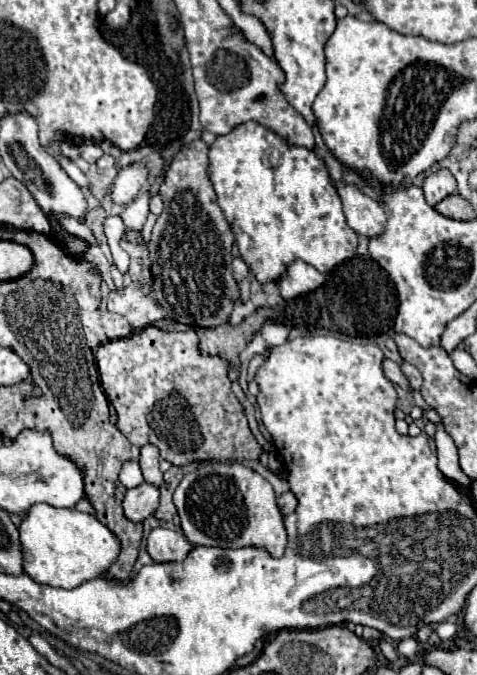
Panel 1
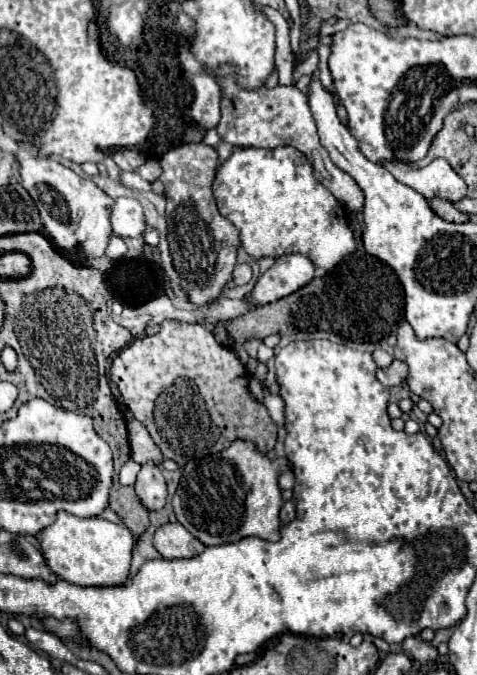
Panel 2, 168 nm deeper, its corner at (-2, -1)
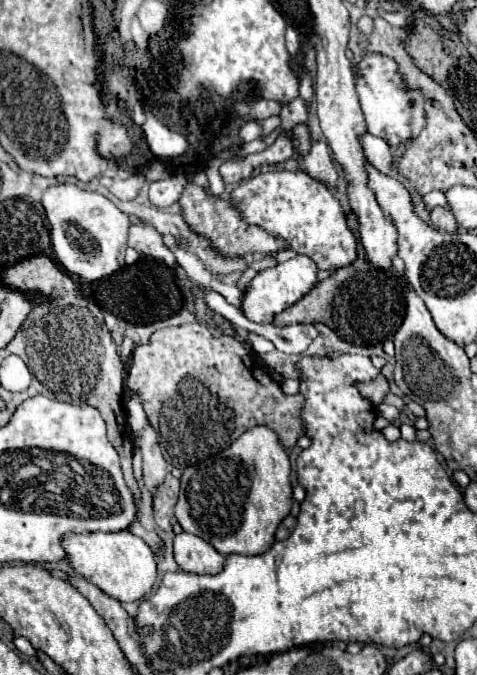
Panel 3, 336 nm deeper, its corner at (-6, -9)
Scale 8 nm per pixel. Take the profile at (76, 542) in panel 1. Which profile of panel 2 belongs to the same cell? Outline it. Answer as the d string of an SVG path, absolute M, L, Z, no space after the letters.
M60 511L56 513L54 523L38 533L38 539L46 565L56 577L72 585L122 585L128 579L132 547L136 541L124 525L110 523L100 517L80 519Z

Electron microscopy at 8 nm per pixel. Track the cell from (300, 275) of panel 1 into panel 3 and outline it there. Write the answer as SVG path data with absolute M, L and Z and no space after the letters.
M298 255L290 261L284 261L284 263L278 263L274 267L260 271L250 281L248 289L244 291L242 313L254 323L272 323L274 315L282 313L284 309L288 309L290 305L300 301L316 285L316 271L318 271L316 263L306 255Z

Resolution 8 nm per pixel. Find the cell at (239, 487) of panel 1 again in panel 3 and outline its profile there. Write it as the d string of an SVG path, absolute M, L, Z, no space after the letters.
M256 425L242 433L228 449L218 455L202 461L196 467L188 467L180 477L180 499L176 503L176 519L186 533L192 533L210 545L222 555L242 553L242 555L260 555L270 547L274 531L280 521L290 513L292 481L290 481L290 457L276 431Z

